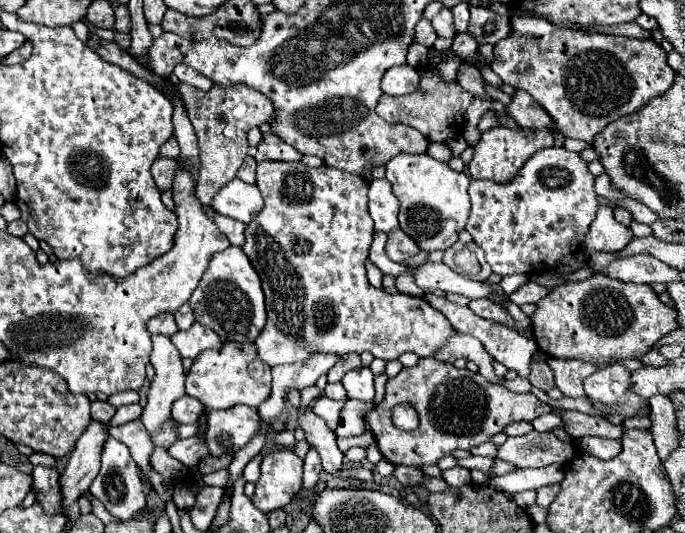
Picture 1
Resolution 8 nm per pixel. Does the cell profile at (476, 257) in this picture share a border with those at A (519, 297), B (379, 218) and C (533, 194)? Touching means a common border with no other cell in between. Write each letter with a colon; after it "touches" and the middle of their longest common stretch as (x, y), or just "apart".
A: apart
B: apart
C: touches (484, 254)

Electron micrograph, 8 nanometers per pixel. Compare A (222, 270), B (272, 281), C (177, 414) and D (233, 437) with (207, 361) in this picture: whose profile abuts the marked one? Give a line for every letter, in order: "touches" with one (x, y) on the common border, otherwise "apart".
A: touches (238, 341)
B: touches (259, 355)
C: touches (196, 399)
D: touches (232, 406)

